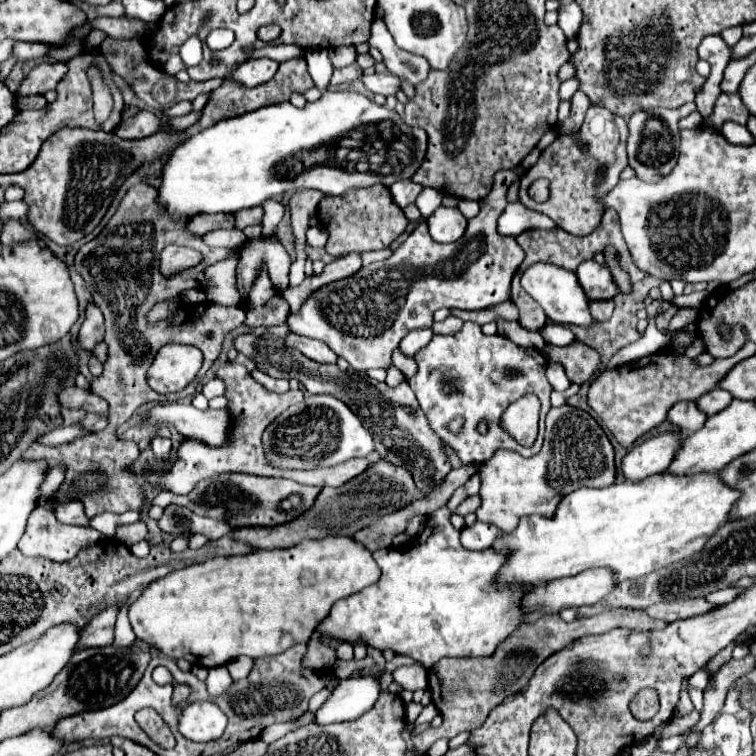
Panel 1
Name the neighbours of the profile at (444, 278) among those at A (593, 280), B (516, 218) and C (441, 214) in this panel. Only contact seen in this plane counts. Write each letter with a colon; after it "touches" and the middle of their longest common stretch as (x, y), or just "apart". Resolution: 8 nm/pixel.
A: apart
B: touches (497, 224)
C: touches (432, 237)

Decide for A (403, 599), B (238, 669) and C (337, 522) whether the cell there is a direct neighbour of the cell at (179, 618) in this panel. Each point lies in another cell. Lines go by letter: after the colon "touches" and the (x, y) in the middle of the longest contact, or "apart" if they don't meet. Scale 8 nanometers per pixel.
A: touches (355, 593)
B: touches (241, 656)
C: touches (302, 540)

